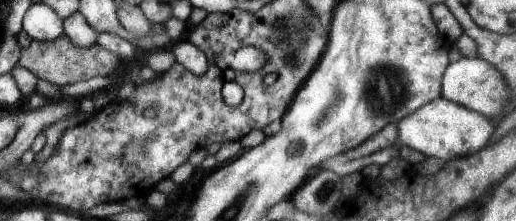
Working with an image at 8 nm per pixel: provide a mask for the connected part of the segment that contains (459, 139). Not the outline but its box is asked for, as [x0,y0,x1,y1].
[395,97,495,162]

